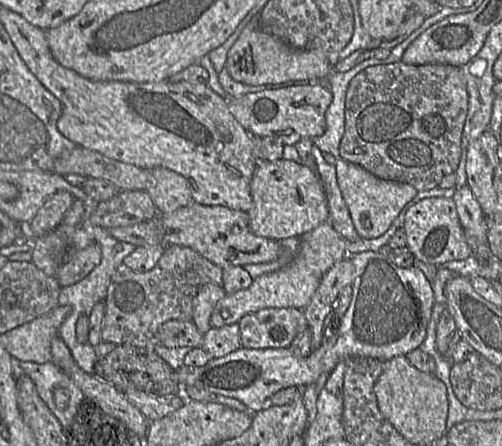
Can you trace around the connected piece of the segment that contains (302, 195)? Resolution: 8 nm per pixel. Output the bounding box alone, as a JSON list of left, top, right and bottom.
[249,158,328,240]

